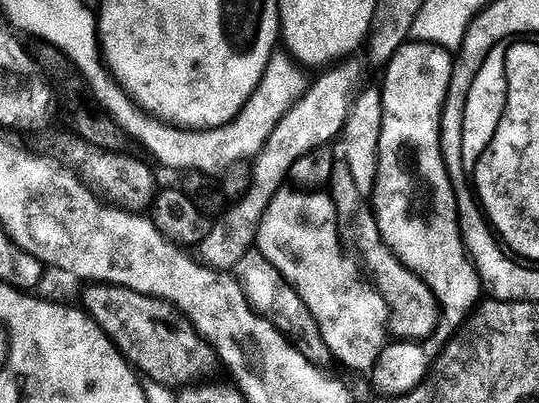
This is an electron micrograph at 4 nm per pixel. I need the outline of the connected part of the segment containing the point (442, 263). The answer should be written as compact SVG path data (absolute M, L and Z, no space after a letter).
M409 41L403 44L400 49L387 61L385 77L381 81L382 93L382 129L380 143L378 147L378 173L376 183L371 194L371 202L373 201L373 220L378 226L378 231L382 240L386 244L390 253L394 254L406 268L418 275L431 289L432 295L439 302L441 310L441 322L437 330L434 332L433 341L436 346L442 347L448 343L454 335L457 334L457 329L465 323L465 320L473 313L474 309L480 304L481 291L483 295L483 284L480 280L476 268L469 260L468 254L464 247L464 240L461 238L460 229L458 227L457 201L451 189L451 183L448 172L446 170L446 156L442 153L441 147L441 121L442 111L445 108L447 93L450 89L451 77L453 76L454 56L444 47L435 46L433 43L419 43Z

